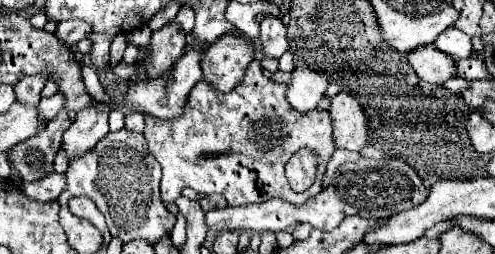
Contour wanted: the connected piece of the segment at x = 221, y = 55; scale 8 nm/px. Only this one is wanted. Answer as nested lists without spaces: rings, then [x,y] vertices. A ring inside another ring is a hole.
[[[222,36],[202,52],[202,80],[218,92],[230,92],[244,78],[252,56],[254,46],[244,36]]]

